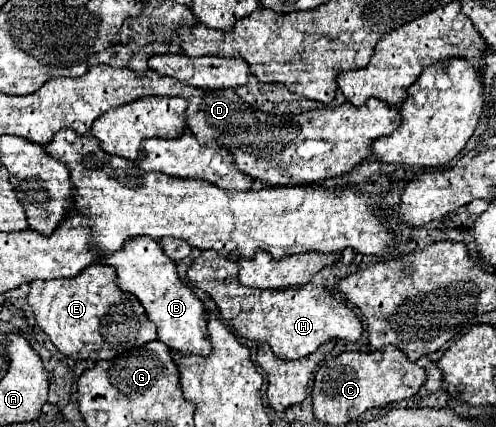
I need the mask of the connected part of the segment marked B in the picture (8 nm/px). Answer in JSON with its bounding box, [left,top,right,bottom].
[99,236,211,354]

